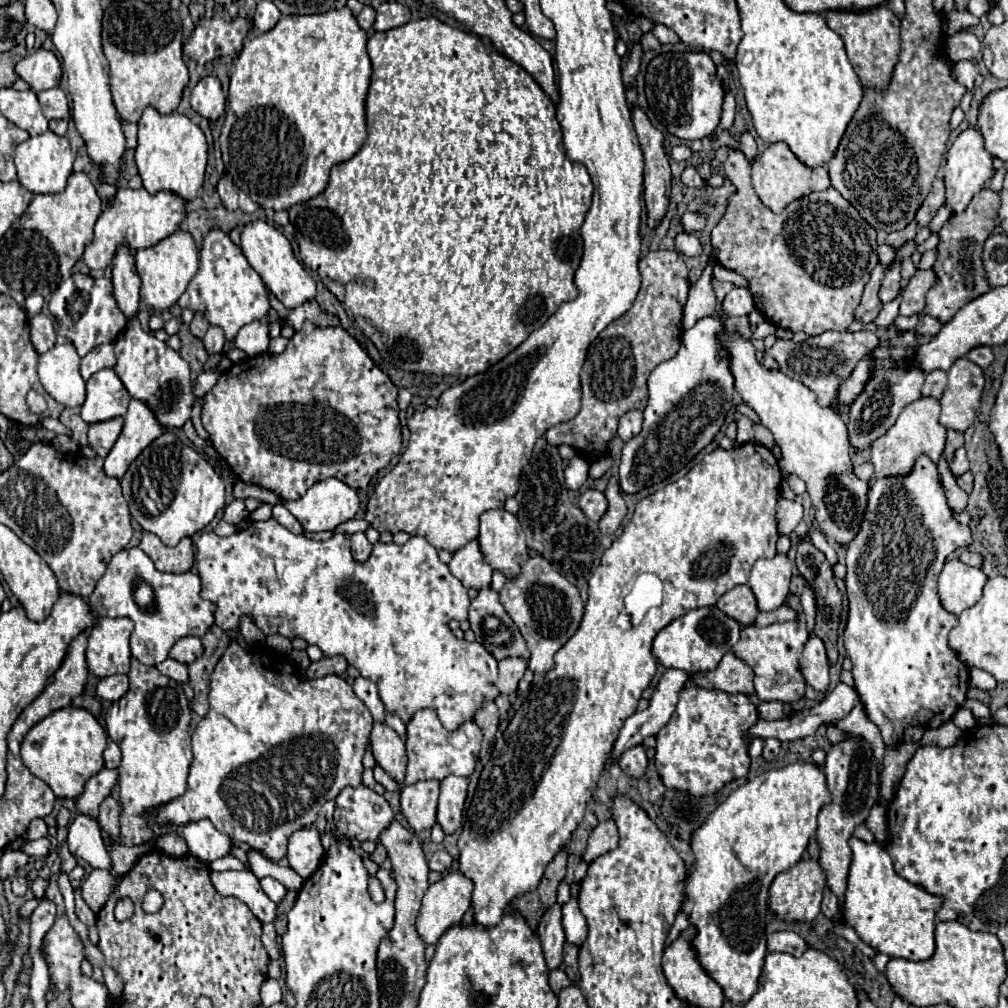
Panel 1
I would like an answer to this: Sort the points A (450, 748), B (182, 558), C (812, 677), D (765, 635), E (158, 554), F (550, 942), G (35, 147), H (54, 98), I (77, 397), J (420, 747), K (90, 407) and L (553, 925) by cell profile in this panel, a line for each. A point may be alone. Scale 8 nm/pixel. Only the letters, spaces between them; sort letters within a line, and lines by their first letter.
A J
B E
C
D
F L
G
H
I
K

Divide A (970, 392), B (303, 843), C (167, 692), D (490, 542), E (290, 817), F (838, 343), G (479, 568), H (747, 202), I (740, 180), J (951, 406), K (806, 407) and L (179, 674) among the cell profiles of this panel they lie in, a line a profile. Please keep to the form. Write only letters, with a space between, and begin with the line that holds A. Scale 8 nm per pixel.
A J
B
C
D
E
F
G
H I
K
L

